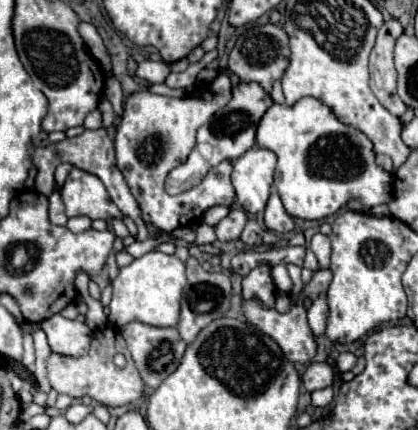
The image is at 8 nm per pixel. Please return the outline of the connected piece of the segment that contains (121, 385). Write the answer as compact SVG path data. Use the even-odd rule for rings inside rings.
M106 327L106 329L102 329L102 333L96 333L92 339L90 351L82 357L50 353L50 357L46 359L46 369L48 369L48 381L50 381L52 389L56 389L58 393L66 393L70 397L88 395L106 407L120 407L120 405L132 403L144 391L142 377L138 375L138 369L126 349L122 335L118 335L114 327ZM118 351L124 353L128 359L128 365L124 369L116 369L112 363L112 355Z

